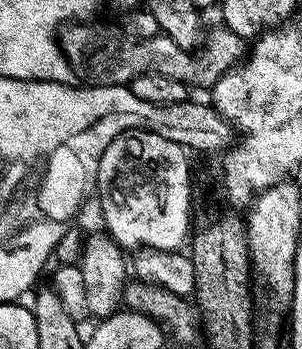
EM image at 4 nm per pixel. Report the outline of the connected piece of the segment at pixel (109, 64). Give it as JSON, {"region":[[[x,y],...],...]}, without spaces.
{"region":[[[77,20],[65,25],[58,34],[60,50],[74,68],[77,79],[84,84],[94,86],[127,86],[142,74],[161,74],[164,77],[171,78],[171,80],[185,82],[192,88],[195,88],[195,86],[211,88],[226,71],[236,66],[246,54],[245,39],[227,28],[219,28],[220,30],[214,31],[213,34],[212,32],[209,33],[203,39],[199,48],[191,50],[186,47],[180,47],[179,44],[171,39],[170,35],[163,32],[154,35],[152,39],[136,39],[121,32],[116,26],[117,31],[112,26],[95,26],[94,23],[95,21],[92,20]]]}

